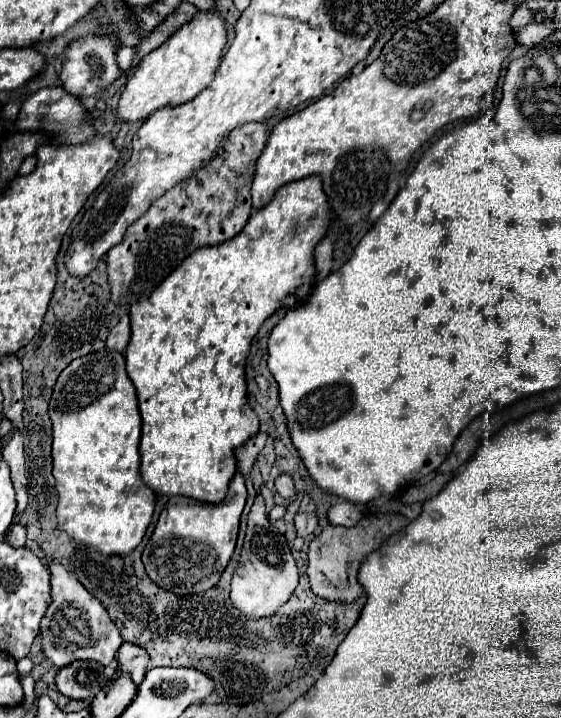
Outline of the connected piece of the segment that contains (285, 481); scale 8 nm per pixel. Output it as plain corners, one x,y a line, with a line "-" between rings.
280,473
278,479
276,479
276,491
282,495
282,497
292,497
296,491
294,491
294,481
288,473

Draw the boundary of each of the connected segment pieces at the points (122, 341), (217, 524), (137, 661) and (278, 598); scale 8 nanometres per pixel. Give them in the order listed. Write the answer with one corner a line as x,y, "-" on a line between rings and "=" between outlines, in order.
122,315
106,339
106,349
116,349
122,353
126,349
128,341
130,341
130,319
128,319
128,315
=
236,473
234,477
240,479
240,495
228,495
228,499
224,499
218,507
198,503
188,497
172,497
166,503
150,537
150,543
142,553
146,573
156,585
182,597
192,593
204,593
218,583
224,567
234,555
240,515
248,497
242,473
=
122,643
116,657
114,679
118,679
120,675
130,675
130,679
136,685
140,685
146,671
148,671
148,653
142,647
136,647
132,643
=
256,497
252,511
248,515
248,531
240,553
240,563
232,577
230,591
232,605
242,613
244,619
268,617
290,599
296,585
298,585
296,559
292,557
286,545
286,537
268,521
264,513
264,499

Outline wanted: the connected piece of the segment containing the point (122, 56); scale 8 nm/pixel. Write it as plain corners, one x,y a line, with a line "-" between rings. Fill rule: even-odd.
122,47
118,49
118,65
122,71
130,71
132,69
132,59
136,57
138,47

